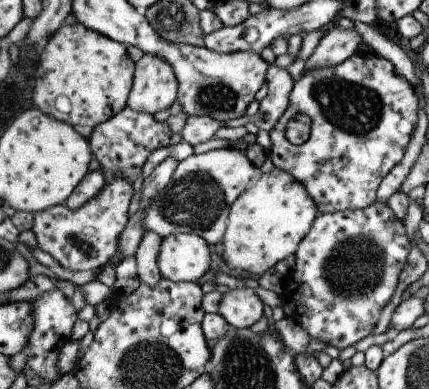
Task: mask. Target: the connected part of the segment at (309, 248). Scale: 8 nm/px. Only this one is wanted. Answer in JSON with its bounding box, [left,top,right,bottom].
[286,201,411,349]

